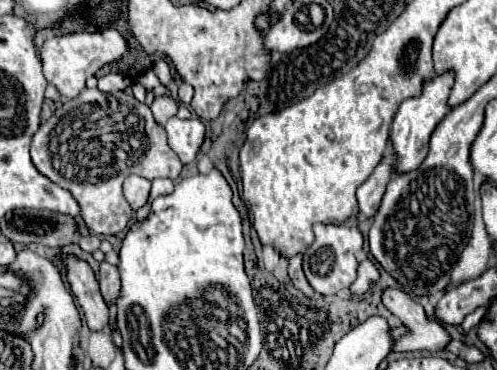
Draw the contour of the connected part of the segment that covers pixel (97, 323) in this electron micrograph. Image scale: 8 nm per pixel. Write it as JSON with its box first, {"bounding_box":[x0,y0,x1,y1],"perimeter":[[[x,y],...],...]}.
{"bounding_box":[63,255,109,331],"perimeter":[[[73,255],[63,257],[63,267],[67,269],[67,279],[71,291],[85,313],[87,327],[91,331],[103,331],[109,325],[109,307],[101,297],[99,283],[87,261],[75,259]]]}

